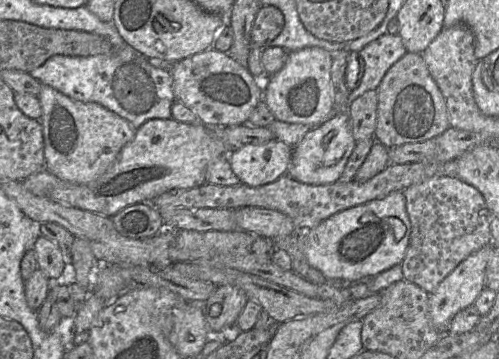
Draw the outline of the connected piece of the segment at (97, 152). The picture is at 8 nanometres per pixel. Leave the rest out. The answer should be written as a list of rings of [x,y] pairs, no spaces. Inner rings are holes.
[[[41,85],[36,96],[40,102],[42,115],[40,124],[44,140],[46,169],[62,181],[75,185],[85,185],[96,180],[116,159],[121,149],[133,138],[135,129],[130,123],[97,103],[84,103],[71,99],[48,85]]]

